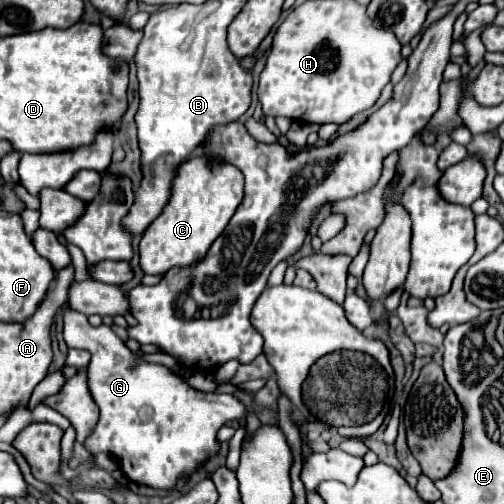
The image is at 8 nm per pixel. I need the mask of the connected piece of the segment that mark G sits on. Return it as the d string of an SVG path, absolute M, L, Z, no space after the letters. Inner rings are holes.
M74 310L64 312L64 340L68 348L88 350L92 360L88 364L88 388L90 396L100 408L100 418L94 424L92 432L84 440L84 448L90 454L108 452L112 454L120 470L128 480L136 484L144 484L156 490L174 490L178 480L188 480L194 472L198 472L210 458L220 452L220 442L216 438L218 430L228 420L240 420L246 414L244 404L232 394L216 394L216 392L200 392L184 382L182 376L174 374L170 368L154 362L142 360L142 354L132 352L110 326L90 326L84 314Z

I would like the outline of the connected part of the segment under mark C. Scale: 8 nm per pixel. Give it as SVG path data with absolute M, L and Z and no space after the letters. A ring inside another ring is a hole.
M206 156L178 166L172 180L172 196L160 216L146 228L140 240L140 266L146 274L166 274L174 266L190 266L204 258L212 242L222 234L244 198L244 176L232 164L208 162Z

